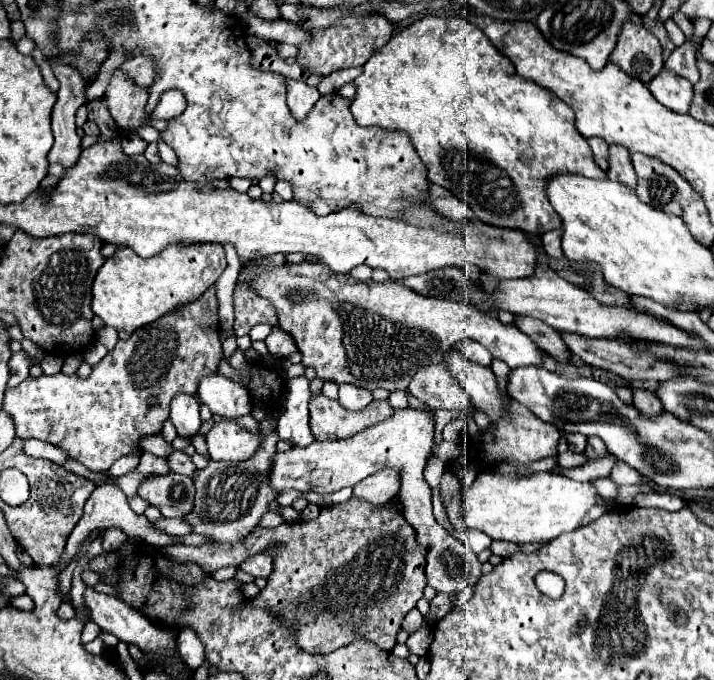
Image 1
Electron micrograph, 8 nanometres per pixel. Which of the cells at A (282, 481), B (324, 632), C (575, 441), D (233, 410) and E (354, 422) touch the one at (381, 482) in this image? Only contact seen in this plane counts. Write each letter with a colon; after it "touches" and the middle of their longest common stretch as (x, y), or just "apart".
A: touches (384, 469)
B: touches (371, 503)
C: apart
D: apart
E: apart

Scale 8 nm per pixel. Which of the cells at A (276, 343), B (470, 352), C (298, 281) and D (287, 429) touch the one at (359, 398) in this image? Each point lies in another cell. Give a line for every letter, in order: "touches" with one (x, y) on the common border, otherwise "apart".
A: apart
B: apart
C: touches (356, 386)
D: apart

